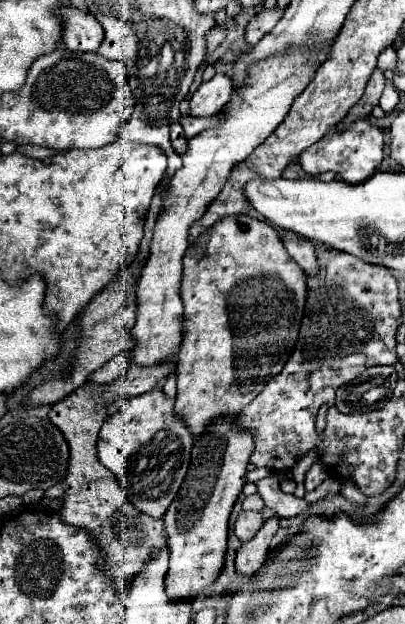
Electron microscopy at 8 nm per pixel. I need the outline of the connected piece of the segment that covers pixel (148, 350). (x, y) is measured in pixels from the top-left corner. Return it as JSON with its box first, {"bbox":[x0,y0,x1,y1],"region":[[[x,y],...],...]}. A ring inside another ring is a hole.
{"bbox":[132,47,330,365],"region":[[[330,47],[318,51],[318,55],[290,55],[290,59],[268,59],[258,67],[248,71],[246,85],[230,97],[224,105],[228,115],[226,123],[206,129],[200,135],[188,141],[188,151],[182,155],[182,169],[178,169],[168,187],[168,195],[162,203],[162,213],[158,215],[154,237],[150,243],[150,257],[142,269],[138,281],[138,311],[136,327],[132,337],[136,347],[132,349],[134,361],[138,365],[154,365],[166,359],[172,359],[182,341],[182,299],[180,299],[180,281],[182,281],[182,257],[188,249],[188,229],[190,223],[196,223],[204,211],[206,203],[218,195],[222,179],[230,173],[234,163],[240,163],[282,123],[294,97],[310,83],[314,71],[326,59]]]}

